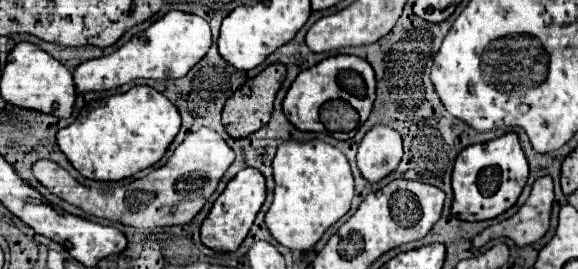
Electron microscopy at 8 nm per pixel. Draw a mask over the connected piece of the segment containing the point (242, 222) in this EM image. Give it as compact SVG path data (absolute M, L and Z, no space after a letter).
M242 169L228 185L226 189L222 191L222 195L216 199L216 203L212 205L208 217L204 219L202 223L202 243L214 251L220 251L220 253L232 253L236 251L242 241L246 239L262 203L266 199L266 183L264 183L264 177L258 169Z

